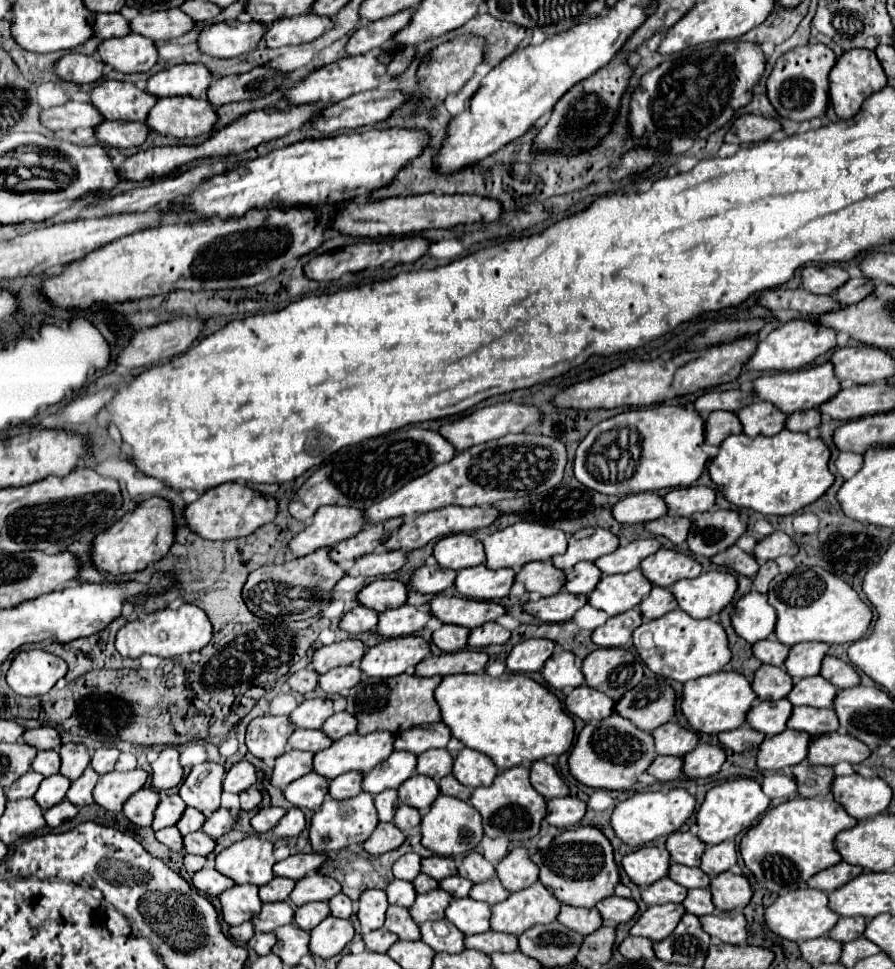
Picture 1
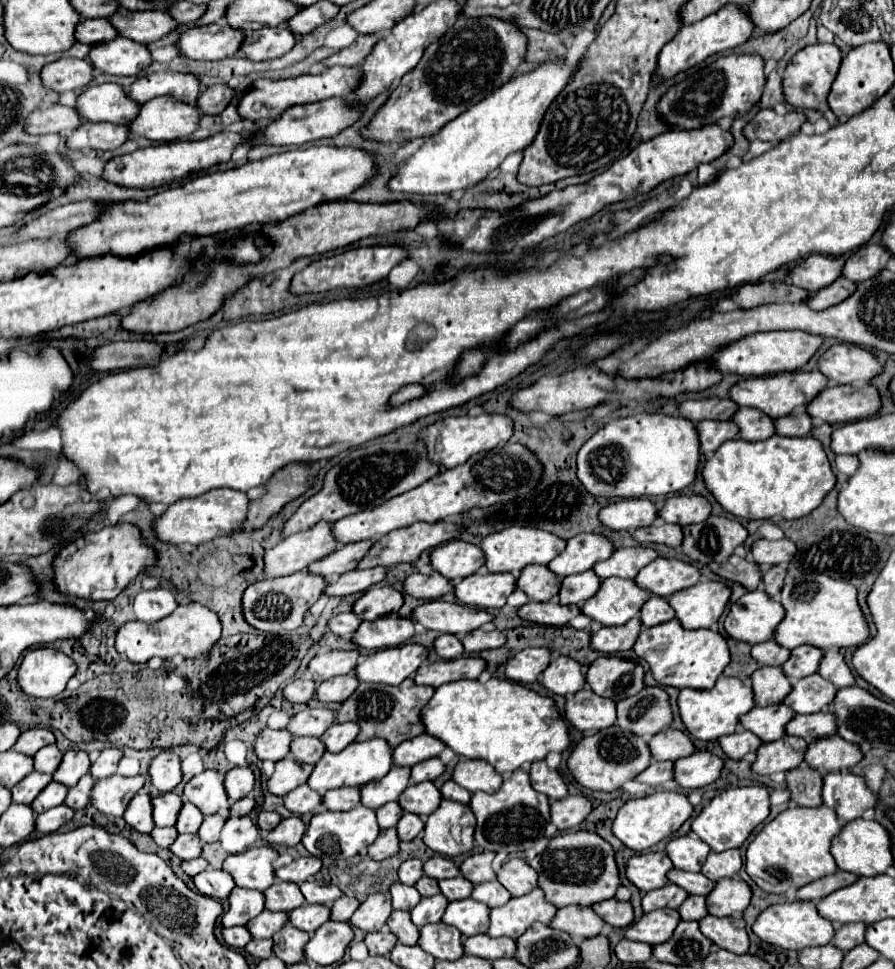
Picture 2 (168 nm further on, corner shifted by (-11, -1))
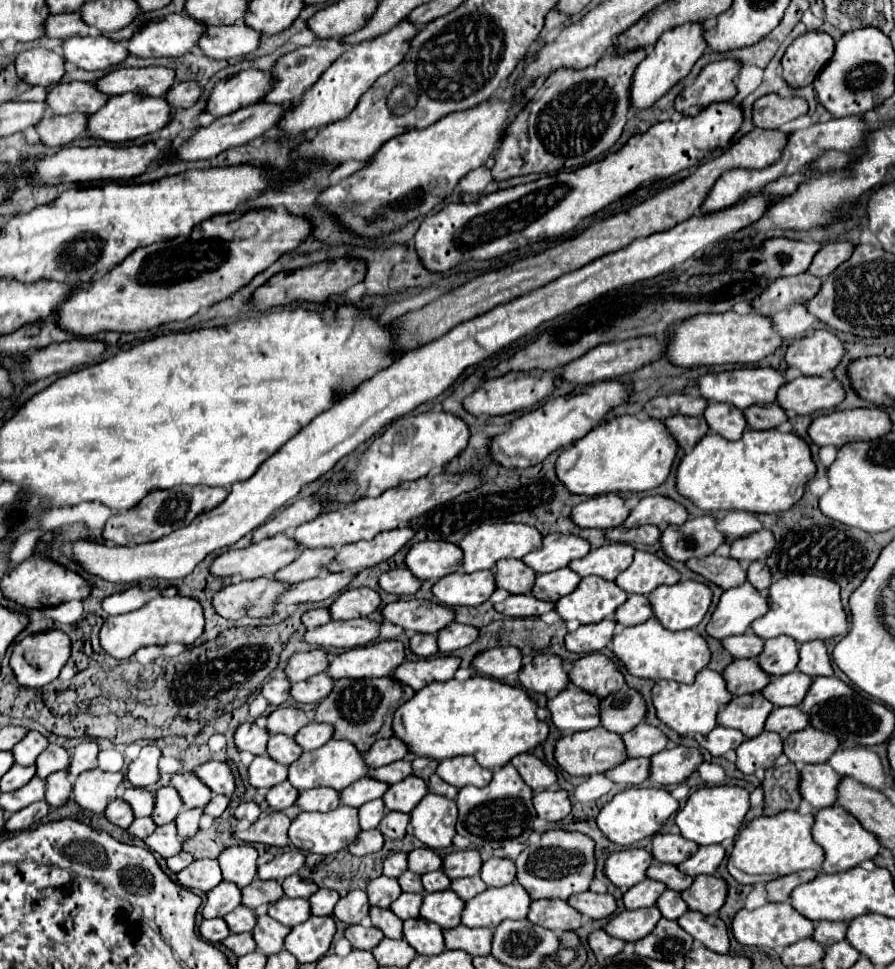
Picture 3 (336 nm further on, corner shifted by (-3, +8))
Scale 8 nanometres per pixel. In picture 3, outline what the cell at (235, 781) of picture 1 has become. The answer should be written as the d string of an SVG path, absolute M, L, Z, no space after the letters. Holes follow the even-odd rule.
M206 762L194 768L196 778L200 778L214 794L232 796L234 794L234 776L226 762Z

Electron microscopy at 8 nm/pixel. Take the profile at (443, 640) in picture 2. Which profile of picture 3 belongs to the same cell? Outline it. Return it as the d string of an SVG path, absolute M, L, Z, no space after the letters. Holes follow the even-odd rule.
M412 634L410 636L410 650L422 658L436 656L438 654L436 636L434 634Z

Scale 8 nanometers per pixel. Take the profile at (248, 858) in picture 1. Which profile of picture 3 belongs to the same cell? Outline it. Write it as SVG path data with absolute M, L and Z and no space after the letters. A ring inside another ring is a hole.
M240 844L224 850L218 856L224 880L234 882L240 888L248 886L256 878L256 858L258 852L250 844Z

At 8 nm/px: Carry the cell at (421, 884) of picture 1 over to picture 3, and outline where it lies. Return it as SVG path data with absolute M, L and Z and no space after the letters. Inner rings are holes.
M406 870L406 872L398 878L398 884L400 884L402 892L414 892L414 894L422 894L422 892L424 892L422 882L420 882L420 876L418 876L418 874L412 874L410 870Z

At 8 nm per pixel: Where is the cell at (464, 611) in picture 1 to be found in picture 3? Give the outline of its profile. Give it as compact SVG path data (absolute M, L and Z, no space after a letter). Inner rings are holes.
M396 600L382 608L382 620L404 628L406 632L436 634L454 620L454 612L430 600Z

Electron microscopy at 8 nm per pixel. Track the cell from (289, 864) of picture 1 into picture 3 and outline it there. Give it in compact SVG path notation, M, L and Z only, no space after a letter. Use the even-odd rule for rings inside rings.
M290 850L290 852L284 852L280 856L276 856L274 860L266 862L266 864L260 864L258 866L258 878L260 880L276 880L276 882L282 882L284 878L296 874L304 864L304 854L298 852L298 850Z

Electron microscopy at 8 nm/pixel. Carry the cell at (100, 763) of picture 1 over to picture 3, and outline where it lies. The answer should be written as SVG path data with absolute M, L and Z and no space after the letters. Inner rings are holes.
M82 742L72 750L70 756L70 766L68 766L68 774L72 778L76 778L78 774L96 768L96 756L98 756L98 744L96 742Z

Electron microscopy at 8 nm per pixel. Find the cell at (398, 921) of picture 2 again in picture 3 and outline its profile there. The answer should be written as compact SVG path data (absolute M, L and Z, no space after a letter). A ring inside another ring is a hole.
M370 908L370 920L372 926L380 928L386 938L400 940L402 938L402 920L396 918L396 914L388 908Z

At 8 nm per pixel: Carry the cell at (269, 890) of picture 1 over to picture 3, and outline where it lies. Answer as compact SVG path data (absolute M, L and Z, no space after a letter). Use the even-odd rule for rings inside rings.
M254 880L242 892L242 906L256 910L262 904L272 904L284 896L282 886L276 880Z

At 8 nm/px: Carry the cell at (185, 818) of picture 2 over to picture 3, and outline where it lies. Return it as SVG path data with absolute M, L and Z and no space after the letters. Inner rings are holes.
M164 786L164 788L156 790L154 810L152 810L150 818L158 826L172 822L180 810L182 810L182 802L180 802L180 796L176 794L176 790L172 786Z

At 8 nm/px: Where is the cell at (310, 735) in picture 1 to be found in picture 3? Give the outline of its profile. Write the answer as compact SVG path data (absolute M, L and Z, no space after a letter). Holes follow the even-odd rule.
M272 734L270 740L268 740L268 756L274 758L276 762L280 764L292 764L300 754L302 754L302 748L294 742L294 738L290 736L284 736L284 734Z

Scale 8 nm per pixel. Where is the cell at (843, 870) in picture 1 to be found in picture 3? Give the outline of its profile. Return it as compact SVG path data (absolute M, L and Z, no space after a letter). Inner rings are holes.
M804 870L804 872L796 872L796 874L788 874L788 876L770 880L770 882L766 884L768 902L788 902L790 892L792 892L798 884L804 884L804 882L812 880L814 876L816 876L816 872L812 872L812 870L806 872L806 870Z

